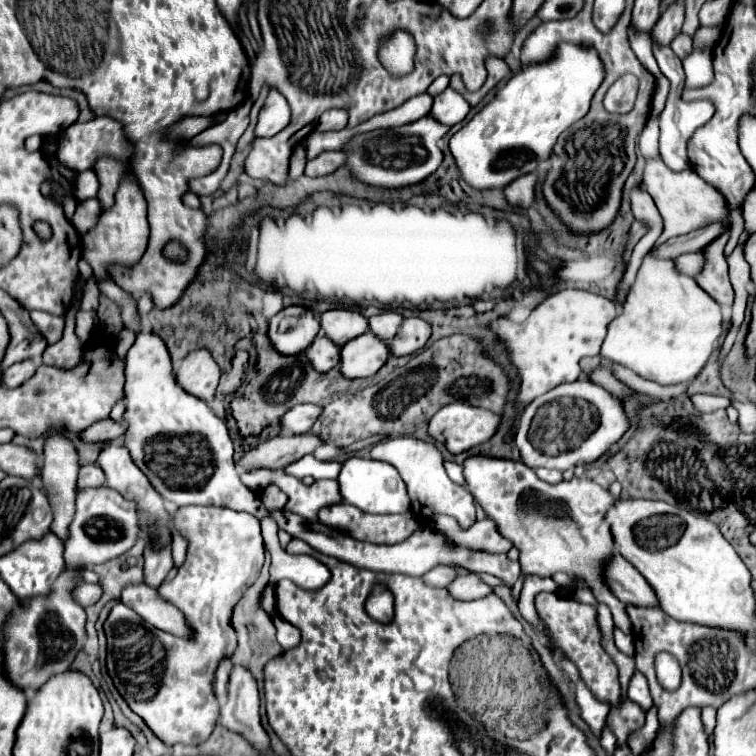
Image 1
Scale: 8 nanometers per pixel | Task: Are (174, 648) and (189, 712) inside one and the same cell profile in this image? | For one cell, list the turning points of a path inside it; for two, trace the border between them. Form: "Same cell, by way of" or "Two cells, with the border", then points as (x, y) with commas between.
Same cell, by way of (186, 680)

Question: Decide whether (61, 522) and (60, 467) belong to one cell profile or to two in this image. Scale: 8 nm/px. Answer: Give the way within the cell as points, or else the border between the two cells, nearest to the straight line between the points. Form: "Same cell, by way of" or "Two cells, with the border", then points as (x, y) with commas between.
Same cell, by way of (65, 495)

